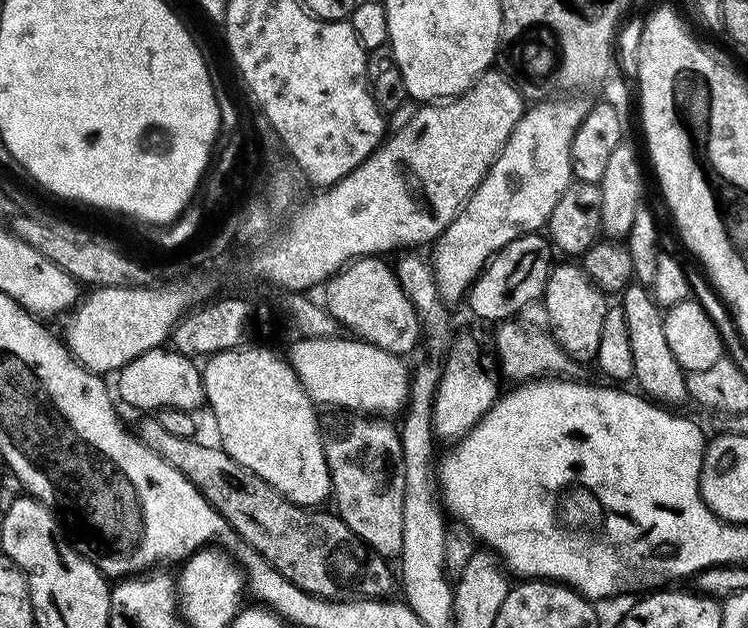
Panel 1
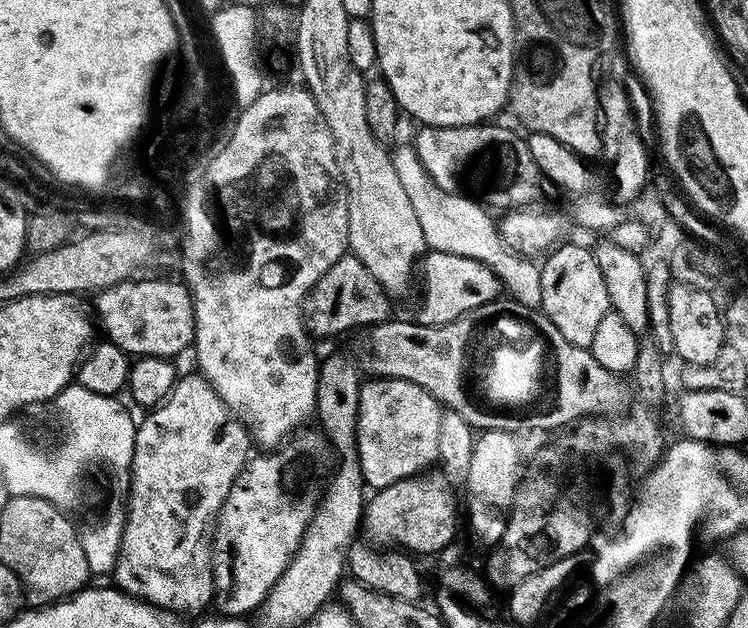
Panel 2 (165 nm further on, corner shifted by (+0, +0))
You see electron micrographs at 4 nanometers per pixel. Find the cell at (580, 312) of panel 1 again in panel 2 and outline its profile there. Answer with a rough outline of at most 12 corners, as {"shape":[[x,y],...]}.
{"shape":[[580,244],[541,263],[539,311],[591,349],[610,311],[601,261]]}

